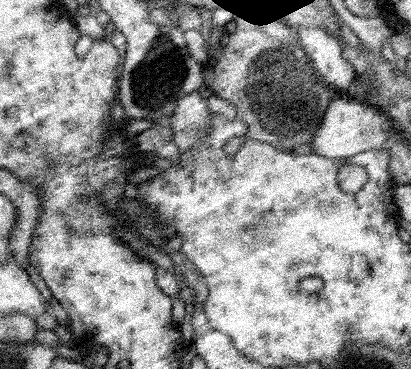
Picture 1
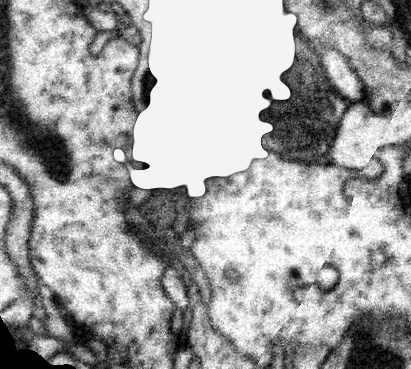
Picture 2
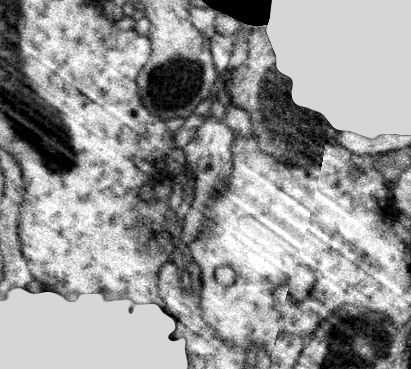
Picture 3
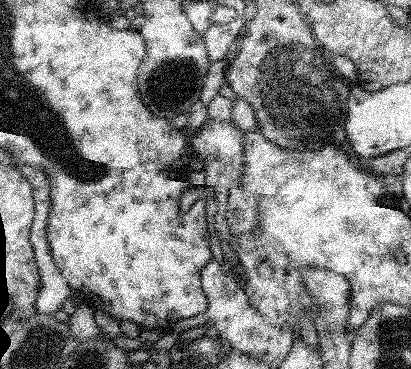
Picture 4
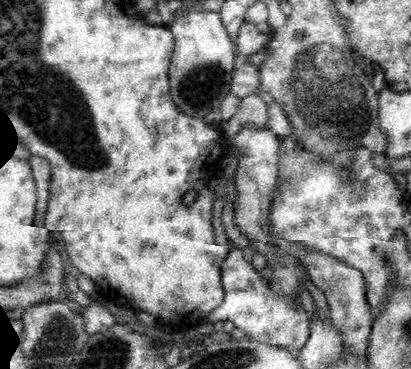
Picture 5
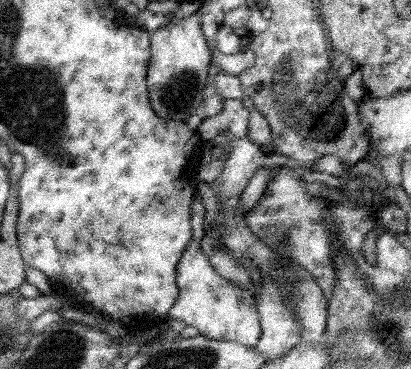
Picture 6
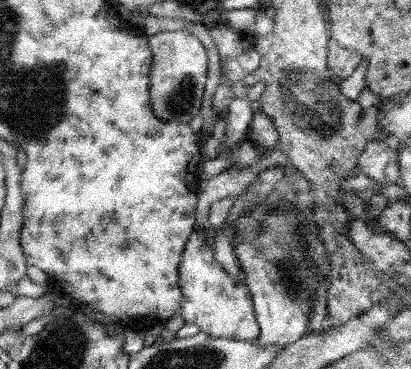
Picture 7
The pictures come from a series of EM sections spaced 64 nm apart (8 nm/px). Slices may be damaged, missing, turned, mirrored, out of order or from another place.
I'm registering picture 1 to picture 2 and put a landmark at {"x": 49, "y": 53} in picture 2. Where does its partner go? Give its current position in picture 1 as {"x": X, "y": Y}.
{"x": 36, "y": 57}

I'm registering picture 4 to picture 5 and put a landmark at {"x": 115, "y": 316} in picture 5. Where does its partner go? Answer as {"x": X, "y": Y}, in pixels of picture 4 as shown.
{"x": 97, "y": 324}

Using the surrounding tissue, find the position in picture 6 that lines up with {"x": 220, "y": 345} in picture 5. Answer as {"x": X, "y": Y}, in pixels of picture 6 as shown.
{"x": 173, "y": 345}

